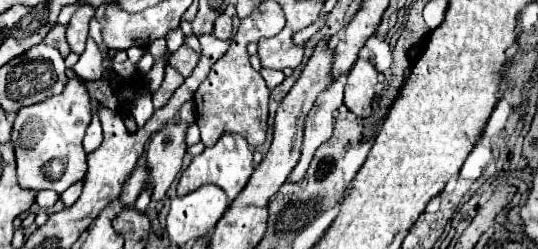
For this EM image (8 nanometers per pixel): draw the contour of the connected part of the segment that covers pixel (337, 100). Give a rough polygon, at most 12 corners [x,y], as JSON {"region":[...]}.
{"region":[[343,83],[325,89],[305,123],[301,159],[288,181],[303,179],[313,153],[333,133]]}

